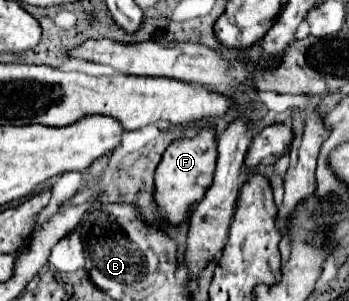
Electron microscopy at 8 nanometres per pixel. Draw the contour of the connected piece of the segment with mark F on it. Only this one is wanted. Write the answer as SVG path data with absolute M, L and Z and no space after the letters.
M203 130L195 140L187 140L187 138L177 140L165 150L163 160L155 170L153 204L155 204L157 212L169 224L185 222L193 204L203 200L203 196L205 196L205 192L213 180L215 160L217 160L217 144L215 144L215 132L213 130Z

